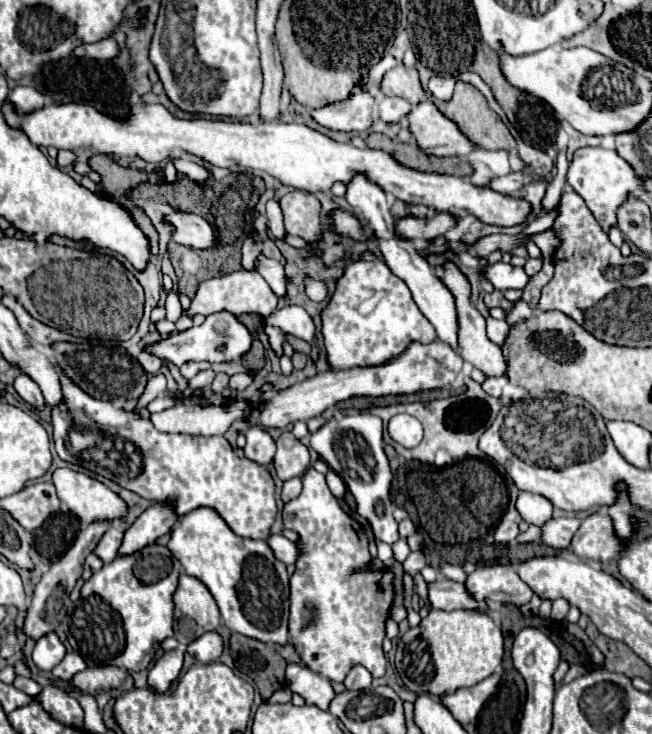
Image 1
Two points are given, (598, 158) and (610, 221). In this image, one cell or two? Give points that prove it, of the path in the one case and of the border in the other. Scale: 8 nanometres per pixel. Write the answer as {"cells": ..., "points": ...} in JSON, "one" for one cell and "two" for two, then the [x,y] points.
{"cells":"one","points":[[609,190]]}

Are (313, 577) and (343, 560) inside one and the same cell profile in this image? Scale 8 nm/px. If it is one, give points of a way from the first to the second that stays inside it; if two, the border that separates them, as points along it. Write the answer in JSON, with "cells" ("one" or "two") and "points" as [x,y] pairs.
{"cells":"one","points":[[324,561]]}

